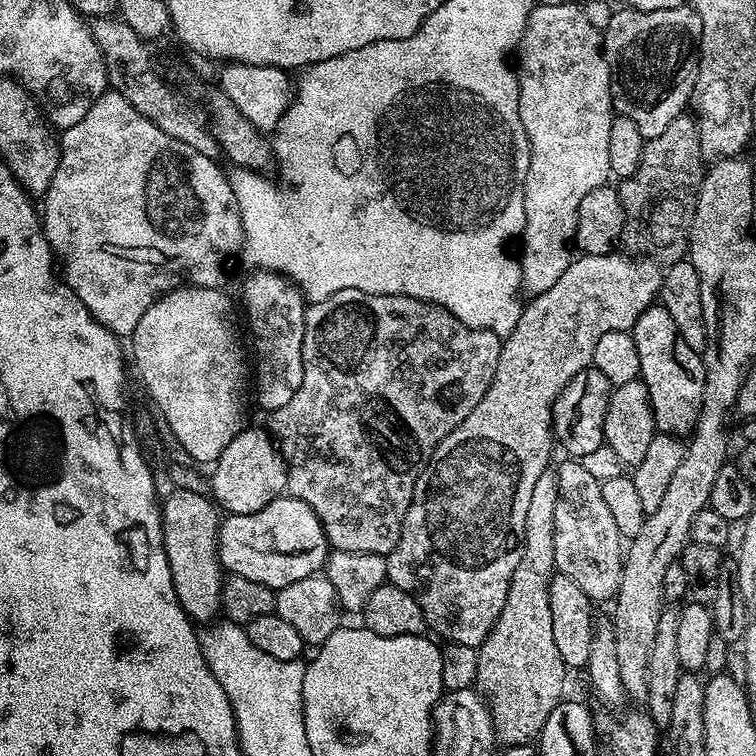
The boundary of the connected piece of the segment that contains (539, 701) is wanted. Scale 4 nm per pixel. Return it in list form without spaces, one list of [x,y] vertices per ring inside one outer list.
[[[549,470],[539,476],[534,491],[530,493],[530,503],[526,510],[526,534],[522,559],[518,562],[518,566],[514,566],[514,578],[510,578],[506,606],[502,606],[502,614],[498,614],[498,620],[494,622],[490,634],[482,641],[476,653],[478,674],[475,687],[490,710],[496,739],[504,746],[532,744],[539,737],[542,726],[546,726],[546,718],[550,718],[550,710],[554,710],[554,706],[558,706],[565,695],[566,669],[562,662],[562,654],[558,654],[558,646],[554,642],[554,625],[550,623],[550,582],[556,572],[554,510],[557,506],[558,478],[555,471]]]

